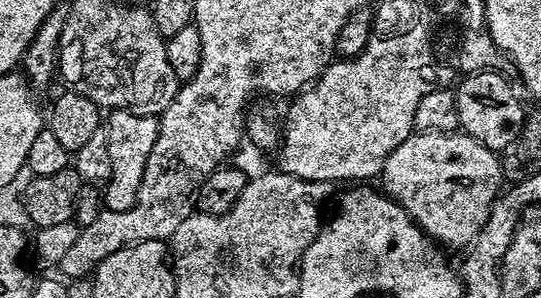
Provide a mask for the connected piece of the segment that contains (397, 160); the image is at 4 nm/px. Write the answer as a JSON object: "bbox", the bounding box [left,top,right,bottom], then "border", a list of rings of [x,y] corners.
{"bbox":[379,131,502,251],"border":[[[414,131],[387,155],[379,185],[385,196],[396,201],[426,237],[438,246],[461,251],[472,246],[487,223],[492,203],[502,188],[501,157],[460,131]]]}

